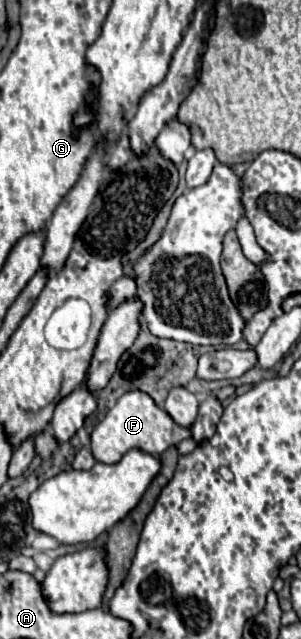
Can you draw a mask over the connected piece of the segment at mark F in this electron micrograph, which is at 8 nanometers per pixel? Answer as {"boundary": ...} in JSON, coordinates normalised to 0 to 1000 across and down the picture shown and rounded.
{"boundary":[[[465,610],[419,613],[392,623],[379,638],[359,642],[339,660],[326,660],[299,679],[299,703],[312,717],[346,726],[385,726],[419,707],[432,704],[472,704],[505,714],[532,714],[551,701],[585,698],[591,692],[631,685],[631,673],[591,667],[551,642],[525,638],[518,629],[472,617]]]}

